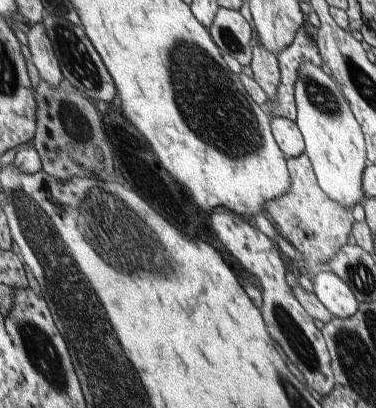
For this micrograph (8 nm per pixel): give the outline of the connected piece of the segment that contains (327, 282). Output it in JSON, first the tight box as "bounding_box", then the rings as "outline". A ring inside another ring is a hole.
{"bounding_box":[312,273,360,319],"outline":[[[319,273],[312,283],[313,293],[334,317],[345,319],[357,313],[360,302],[336,273]]]}

